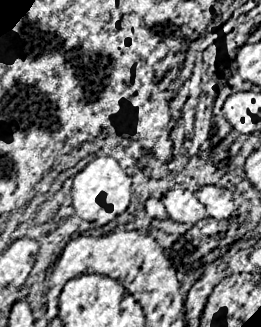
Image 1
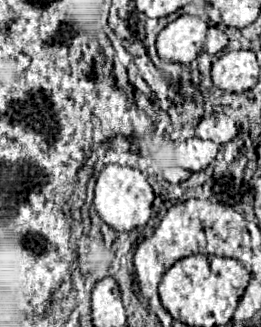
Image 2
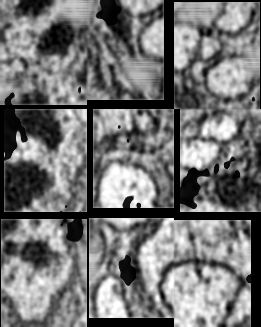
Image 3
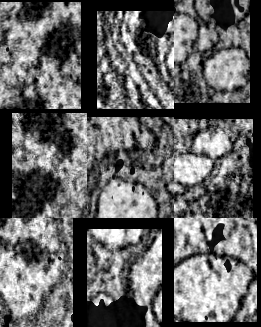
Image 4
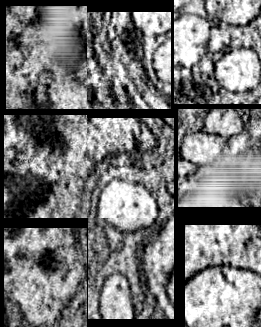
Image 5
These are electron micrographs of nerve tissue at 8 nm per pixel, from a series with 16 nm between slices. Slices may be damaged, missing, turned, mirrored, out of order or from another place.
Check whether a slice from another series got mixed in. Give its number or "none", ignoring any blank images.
none

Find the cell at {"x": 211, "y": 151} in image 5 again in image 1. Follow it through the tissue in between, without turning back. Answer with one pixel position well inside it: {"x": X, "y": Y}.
{"x": 183, "y": 206}

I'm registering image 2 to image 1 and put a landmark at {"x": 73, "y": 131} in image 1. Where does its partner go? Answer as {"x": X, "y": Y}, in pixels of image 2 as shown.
{"x": 62, "y": 170}

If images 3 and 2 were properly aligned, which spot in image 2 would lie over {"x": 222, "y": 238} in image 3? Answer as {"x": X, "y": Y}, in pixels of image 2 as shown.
{"x": 233, "y": 231}

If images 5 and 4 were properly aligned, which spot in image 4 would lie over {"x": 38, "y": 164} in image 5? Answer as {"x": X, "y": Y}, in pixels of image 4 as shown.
{"x": 45, "y": 161}

